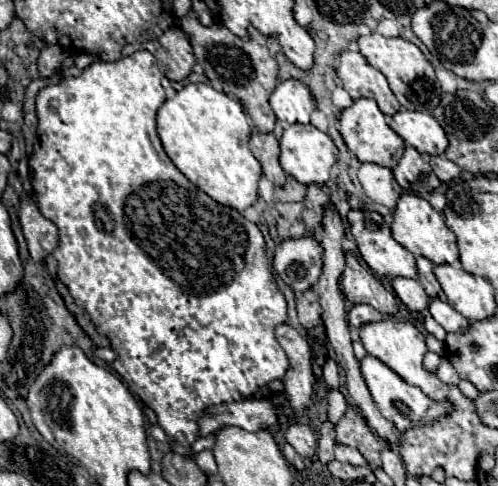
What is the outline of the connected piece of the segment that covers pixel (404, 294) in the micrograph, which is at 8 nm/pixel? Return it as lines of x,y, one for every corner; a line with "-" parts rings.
393,278
391,286
395,290
395,294
399,296
399,300
413,312
421,312
429,306
429,296
427,292
421,288
421,284
417,280
411,278

